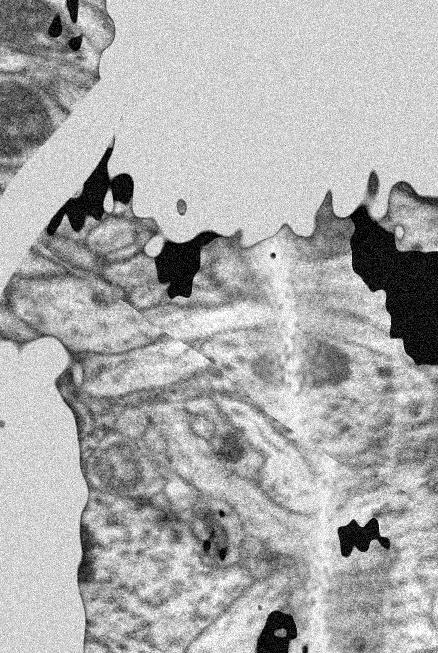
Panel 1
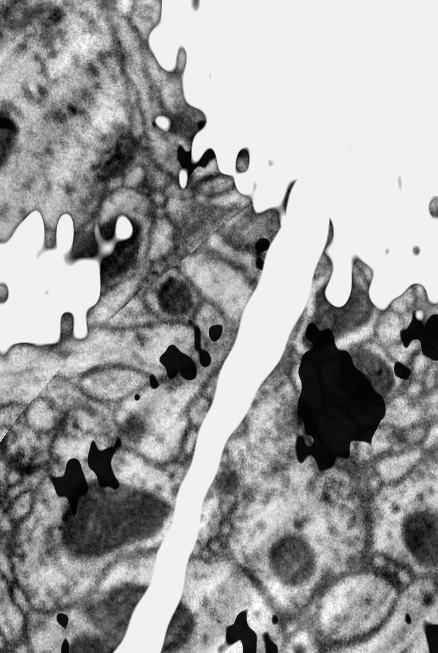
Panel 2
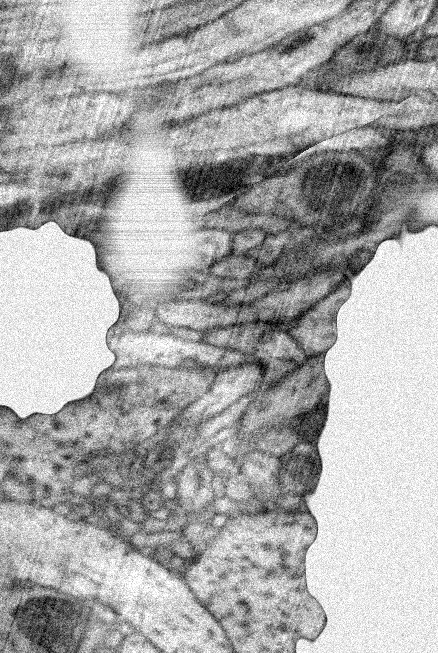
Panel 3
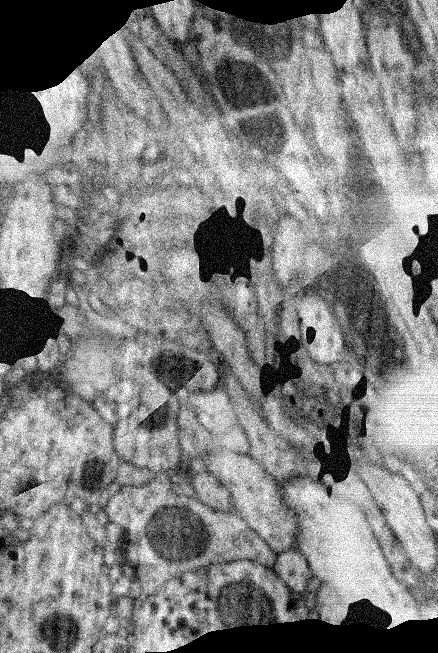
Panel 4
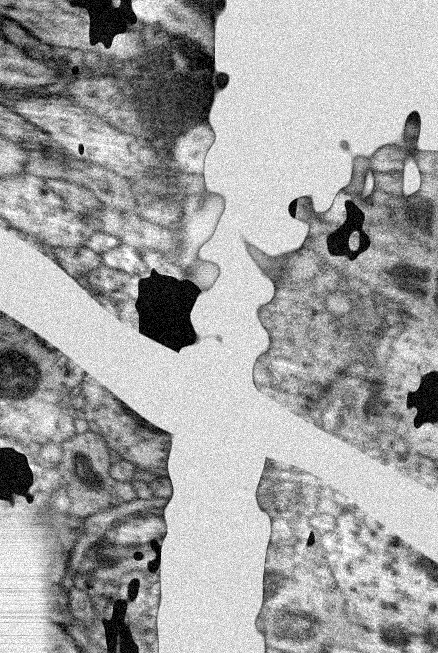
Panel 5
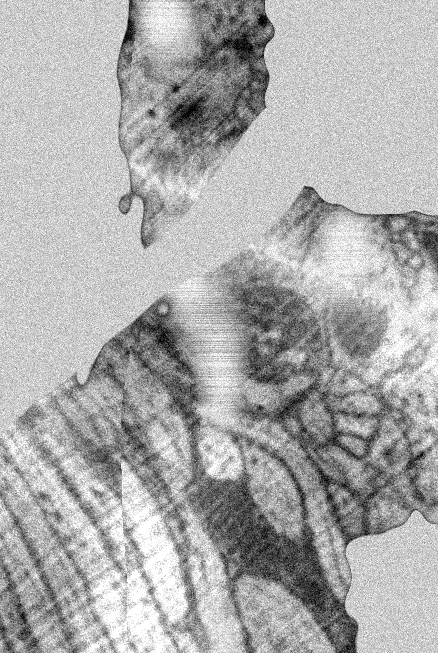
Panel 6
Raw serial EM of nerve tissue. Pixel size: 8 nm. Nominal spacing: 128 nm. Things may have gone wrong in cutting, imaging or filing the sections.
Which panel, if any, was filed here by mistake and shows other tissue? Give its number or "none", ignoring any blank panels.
2

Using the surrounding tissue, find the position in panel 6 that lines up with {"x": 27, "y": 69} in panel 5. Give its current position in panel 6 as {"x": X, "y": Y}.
{"x": 274, "y": 619}

